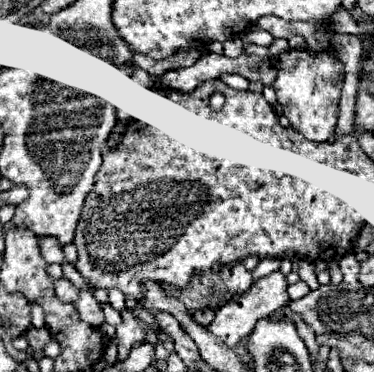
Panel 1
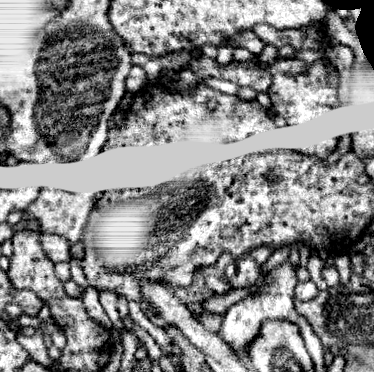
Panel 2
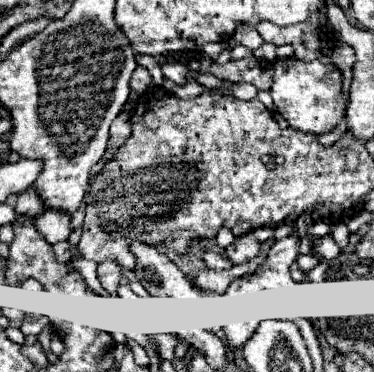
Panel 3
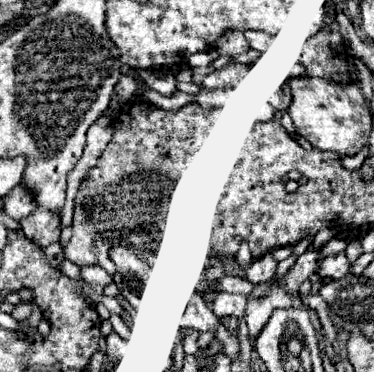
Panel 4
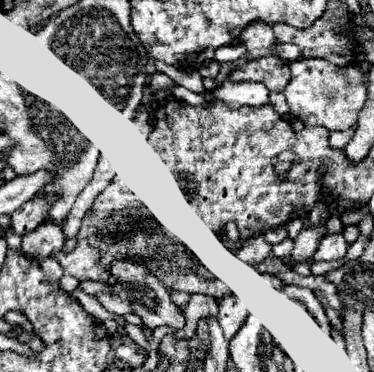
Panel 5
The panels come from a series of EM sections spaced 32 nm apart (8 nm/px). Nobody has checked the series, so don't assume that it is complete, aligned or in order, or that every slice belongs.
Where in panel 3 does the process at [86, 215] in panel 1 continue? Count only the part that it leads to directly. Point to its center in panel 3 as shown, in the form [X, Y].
[192, 166]

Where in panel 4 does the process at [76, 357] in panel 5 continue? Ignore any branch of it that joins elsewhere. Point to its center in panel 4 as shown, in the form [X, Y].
[0, 359]

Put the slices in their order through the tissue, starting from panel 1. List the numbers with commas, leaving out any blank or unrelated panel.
1, 2, 3, 4, 5

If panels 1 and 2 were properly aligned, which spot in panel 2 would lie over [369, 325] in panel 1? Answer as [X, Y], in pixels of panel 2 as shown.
[373, 335]

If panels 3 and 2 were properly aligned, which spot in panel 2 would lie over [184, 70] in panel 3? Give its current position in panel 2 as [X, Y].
[183, 72]

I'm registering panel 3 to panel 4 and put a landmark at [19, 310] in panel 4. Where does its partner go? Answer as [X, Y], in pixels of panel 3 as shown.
[29, 325]

